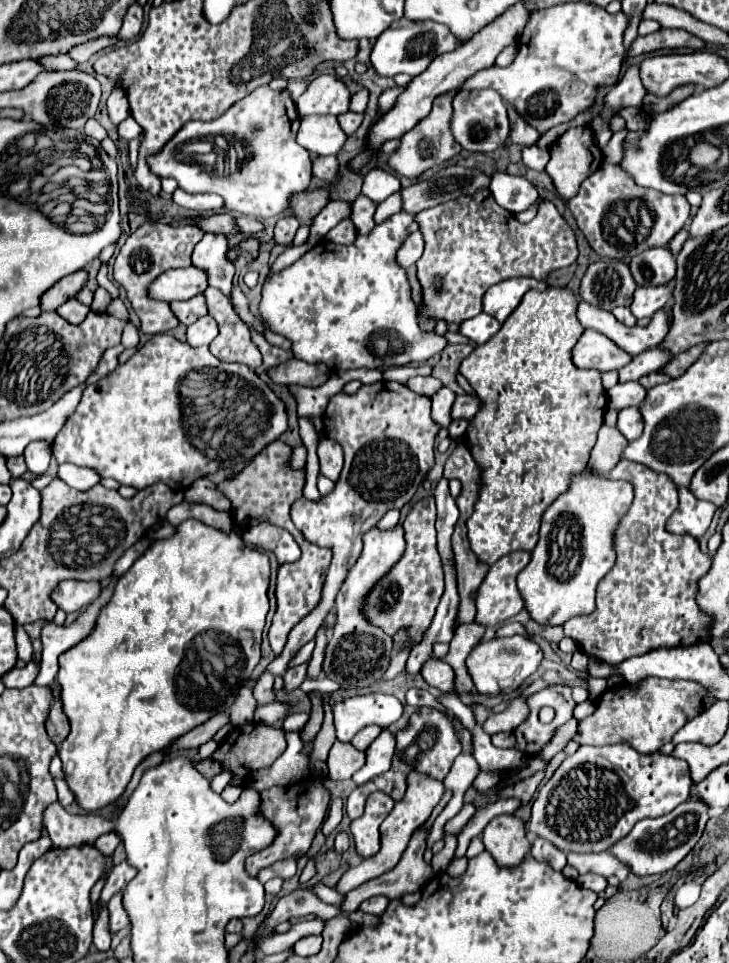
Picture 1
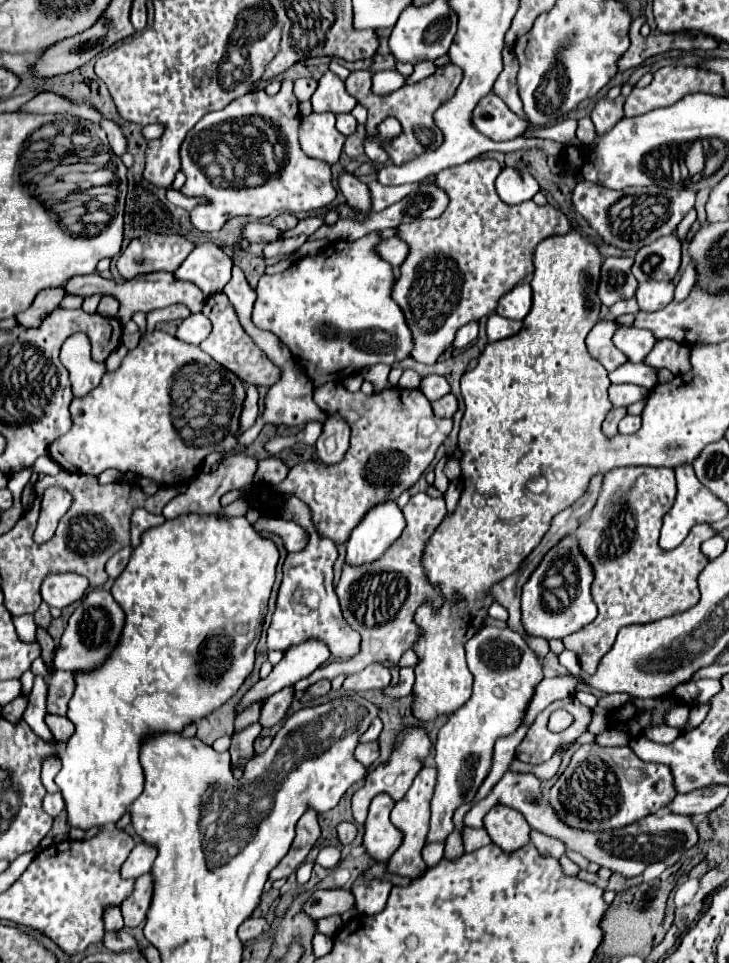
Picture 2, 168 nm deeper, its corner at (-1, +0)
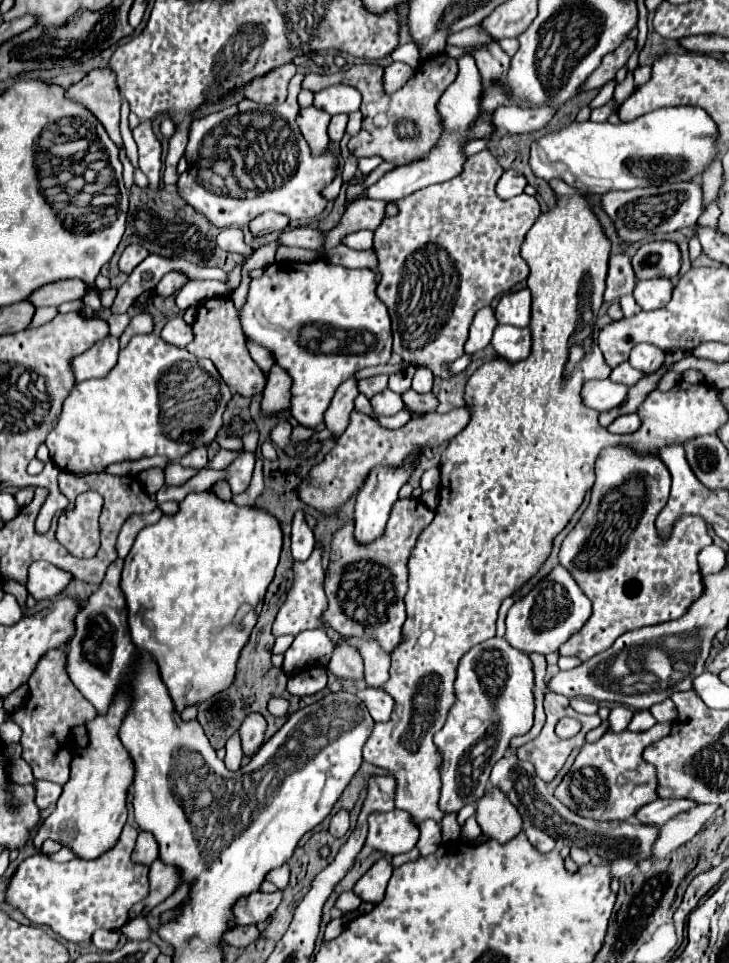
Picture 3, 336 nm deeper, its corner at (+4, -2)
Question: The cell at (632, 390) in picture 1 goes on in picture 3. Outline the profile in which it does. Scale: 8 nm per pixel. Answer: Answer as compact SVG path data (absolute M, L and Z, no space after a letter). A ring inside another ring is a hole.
M592 380L586 382L584 390L582 390L582 398L586 402L586 406L598 410L598 412L606 412L610 408L620 406L626 400L628 388L624 384L616 384L612 380Z

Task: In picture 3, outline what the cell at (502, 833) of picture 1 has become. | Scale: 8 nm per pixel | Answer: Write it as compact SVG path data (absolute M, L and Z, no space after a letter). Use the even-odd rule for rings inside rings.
M492 788L478 802L476 820L482 828L482 834L500 844L510 842L522 832L522 816L498 788Z

